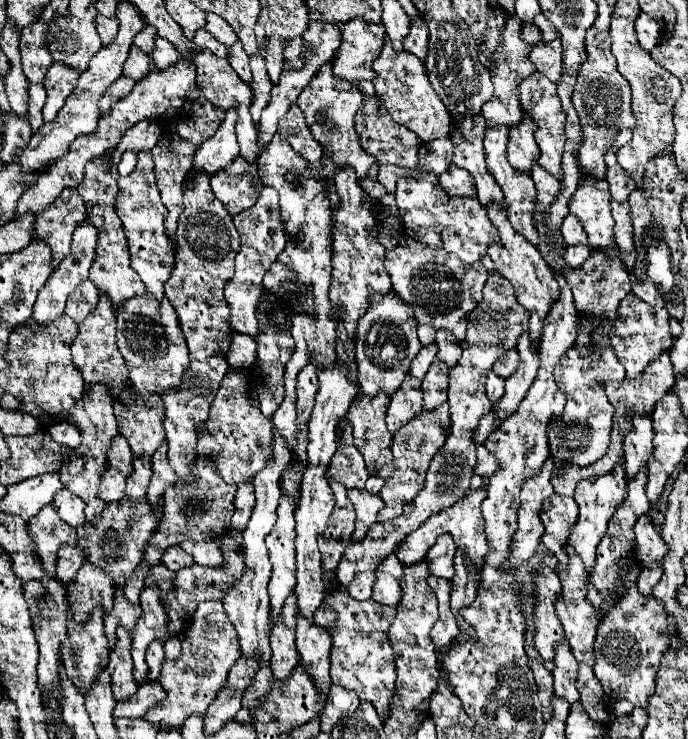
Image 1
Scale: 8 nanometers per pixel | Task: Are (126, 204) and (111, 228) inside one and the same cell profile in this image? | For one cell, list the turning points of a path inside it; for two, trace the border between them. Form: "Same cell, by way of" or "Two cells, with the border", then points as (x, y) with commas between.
Two cells, with the border (118, 181), (119, 191), (117, 192), (115, 202), (116, 213), (121, 219), (123, 230), (126, 234), (131, 268), (139, 276)

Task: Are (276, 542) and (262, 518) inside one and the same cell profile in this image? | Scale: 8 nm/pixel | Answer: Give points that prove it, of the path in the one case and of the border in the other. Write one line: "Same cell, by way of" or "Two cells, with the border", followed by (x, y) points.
Two cells, with the border (271, 622), (272, 614), (268, 585), (272, 576), (272, 564), (265, 538), (275, 527), (275, 522), (277, 521), (276, 511), (280, 497), (284, 493)

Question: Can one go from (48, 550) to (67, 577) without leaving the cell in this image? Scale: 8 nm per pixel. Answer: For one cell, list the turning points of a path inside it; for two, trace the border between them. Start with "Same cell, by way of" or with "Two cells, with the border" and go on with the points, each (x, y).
Two cells, with the border (53, 576), (54, 571), (56, 571), (56, 563), (58, 560), (57, 552), (59, 551), (59, 548), (64, 545), (77, 545), (78, 543)

